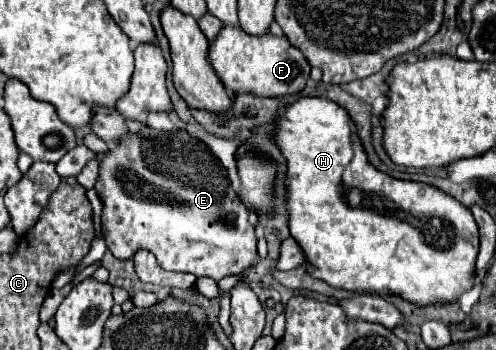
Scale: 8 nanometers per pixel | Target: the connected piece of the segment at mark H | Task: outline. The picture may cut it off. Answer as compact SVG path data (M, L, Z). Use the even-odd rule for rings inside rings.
M307 96L299 98L293 104L287 104L277 110L275 116L275 130L273 130L273 142L279 146L287 172L285 172L285 188L287 188L287 216L289 216L289 232L295 238L295 242L301 246L305 258L307 258L307 272L317 278L327 282L333 288L343 288L343 290L365 290L365 292L385 292L385 294L397 294L409 302L415 302L419 306L433 304L433 302L455 302L463 292L471 290L475 284L475 258L477 258L477 248L479 248L479 232L477 232L477 222L473 220L473 214L469 208L465 208L461 202L451 198L445 192L439 192L437 188L421 182L405 182L391 178L377 168L373 168L367 162L367 156L363 152L363 146L359 138L355 136L355 124L349 118L349 114L335 104L333 100L325 96ZM375 200L381 202L381 206L375 204Z

